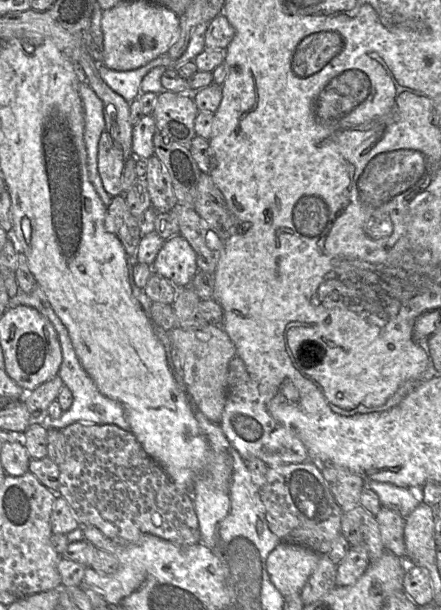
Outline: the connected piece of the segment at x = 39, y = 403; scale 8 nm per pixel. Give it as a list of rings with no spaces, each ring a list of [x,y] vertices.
[[[59,375],[27,392],[24,402],[29,413],[29,426],[40,425],[48,416],[48,408],[64,386]]]

